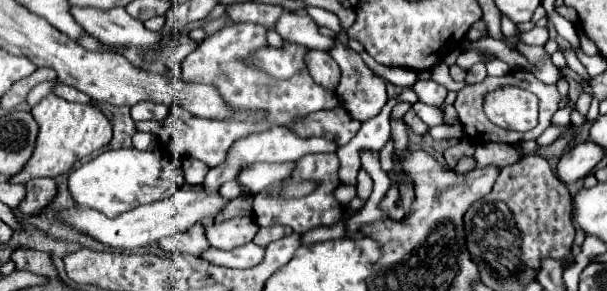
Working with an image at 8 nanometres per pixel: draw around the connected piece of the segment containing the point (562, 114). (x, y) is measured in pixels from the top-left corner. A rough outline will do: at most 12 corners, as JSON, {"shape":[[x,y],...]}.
{"shape":[[572,102],[552,116],[552,124],[570,124],[570,114],[576,108]]}

